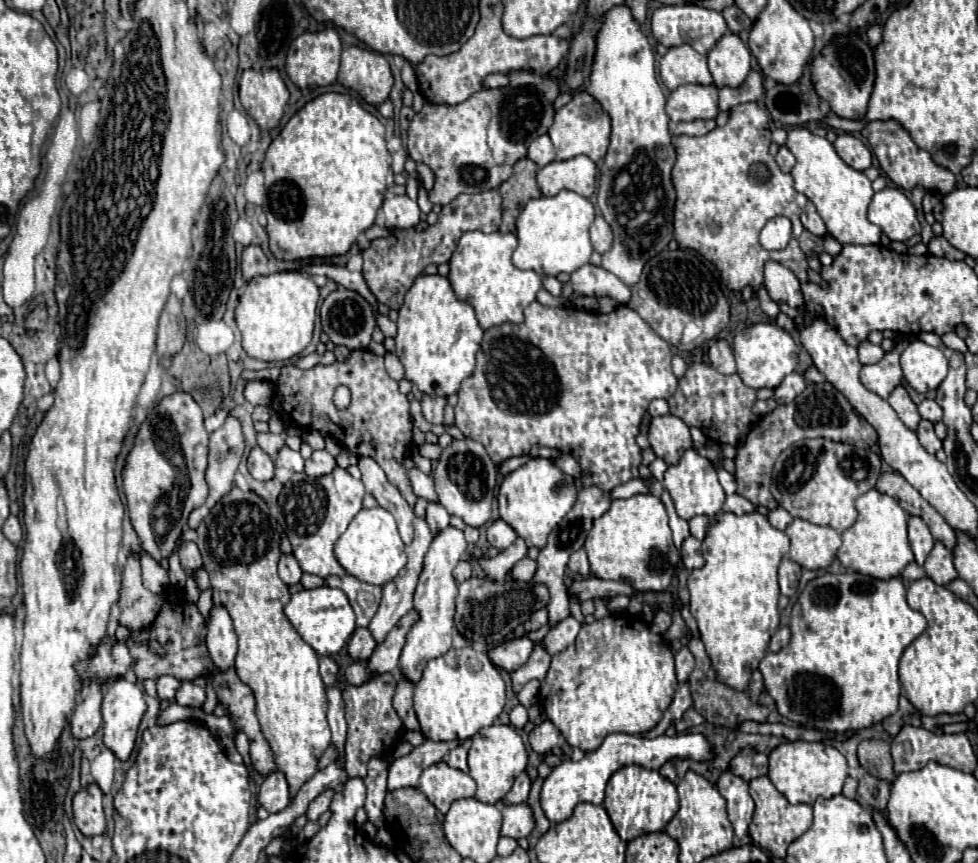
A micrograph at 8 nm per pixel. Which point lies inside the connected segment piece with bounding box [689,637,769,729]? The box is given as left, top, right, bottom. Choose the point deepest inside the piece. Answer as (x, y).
(709, 695)

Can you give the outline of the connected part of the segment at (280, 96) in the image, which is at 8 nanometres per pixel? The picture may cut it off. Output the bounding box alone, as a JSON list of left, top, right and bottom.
[239,69,289,131]

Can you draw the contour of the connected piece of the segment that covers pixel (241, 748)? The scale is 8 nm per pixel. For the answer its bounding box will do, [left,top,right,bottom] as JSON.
[235,731,249,763]

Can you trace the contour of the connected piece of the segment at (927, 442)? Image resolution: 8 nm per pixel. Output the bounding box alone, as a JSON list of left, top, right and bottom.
[917,419,941,453]

